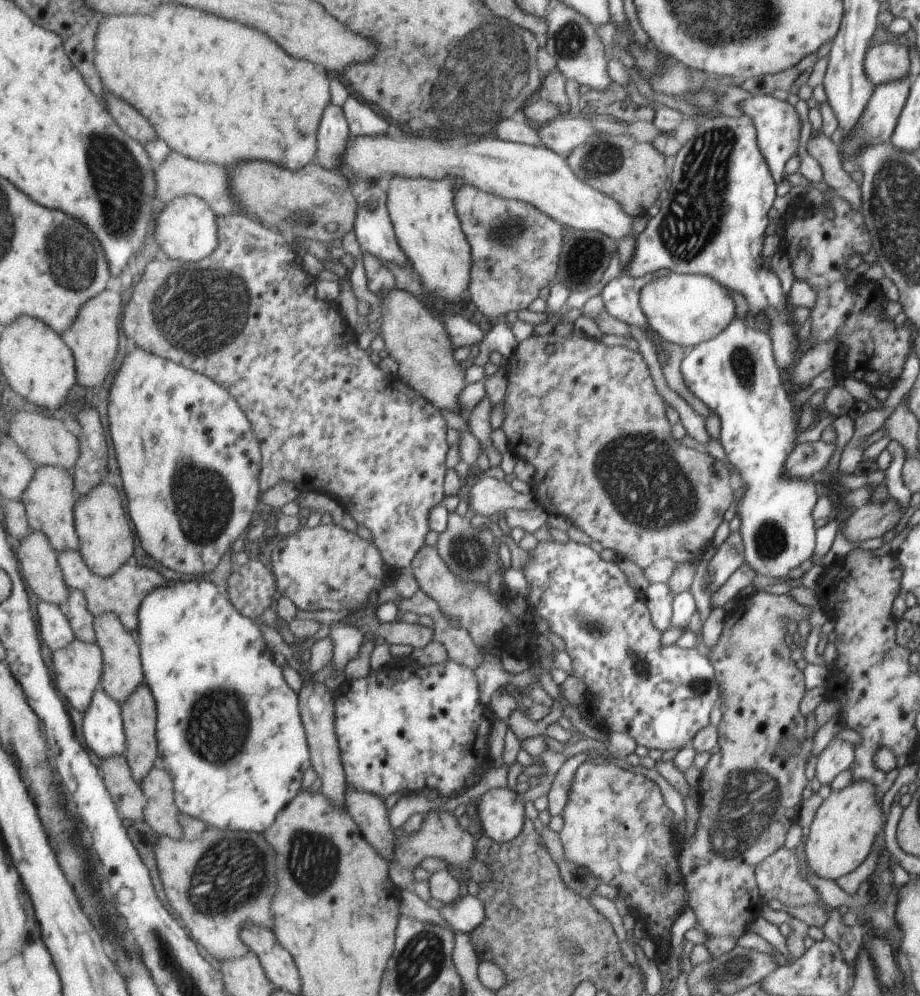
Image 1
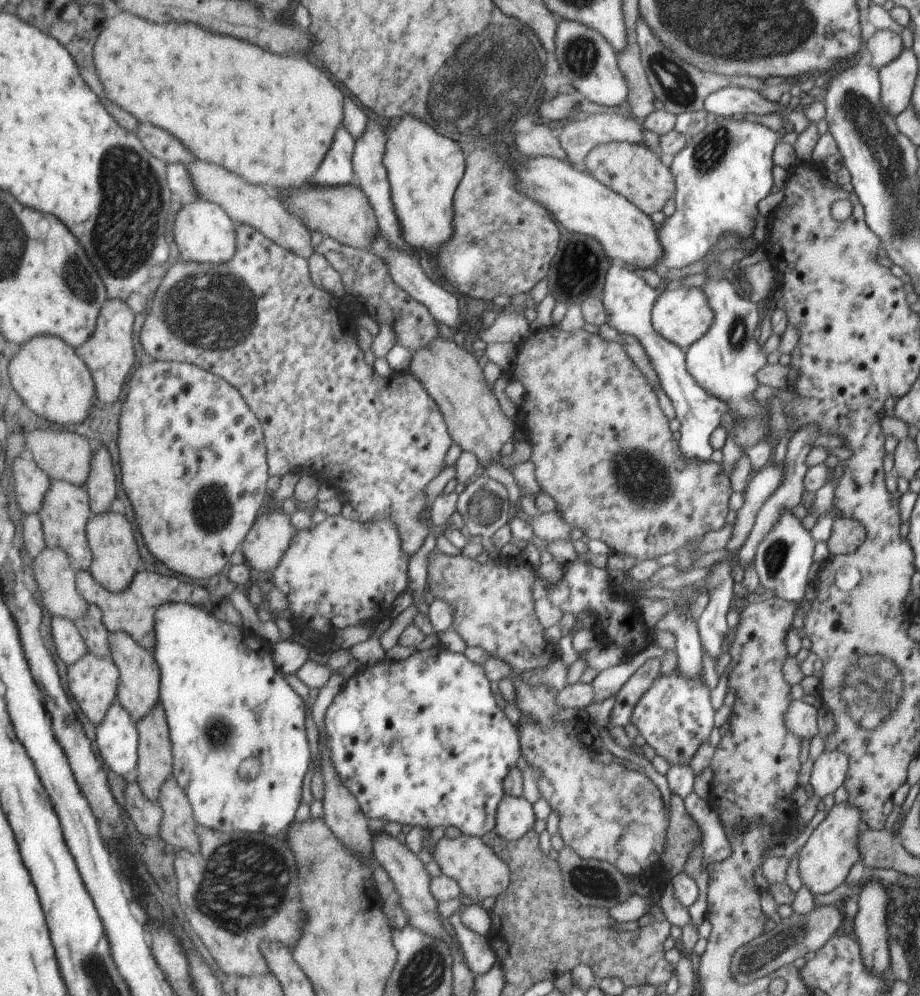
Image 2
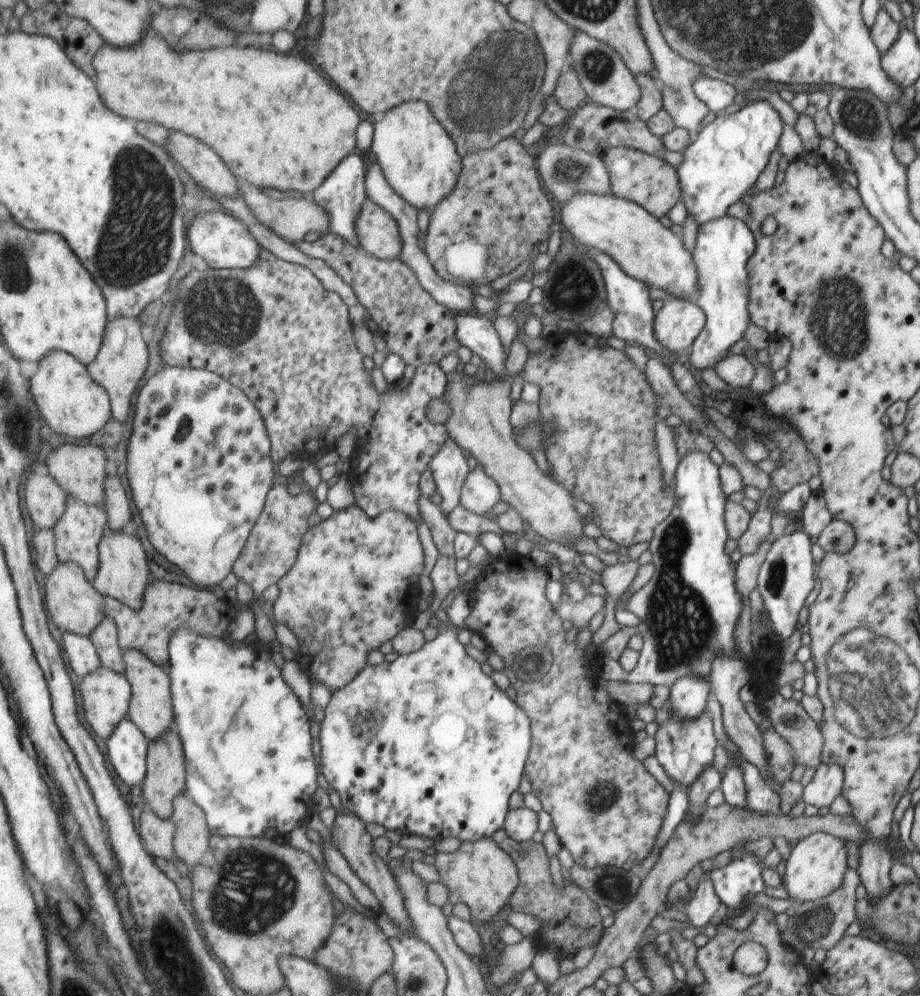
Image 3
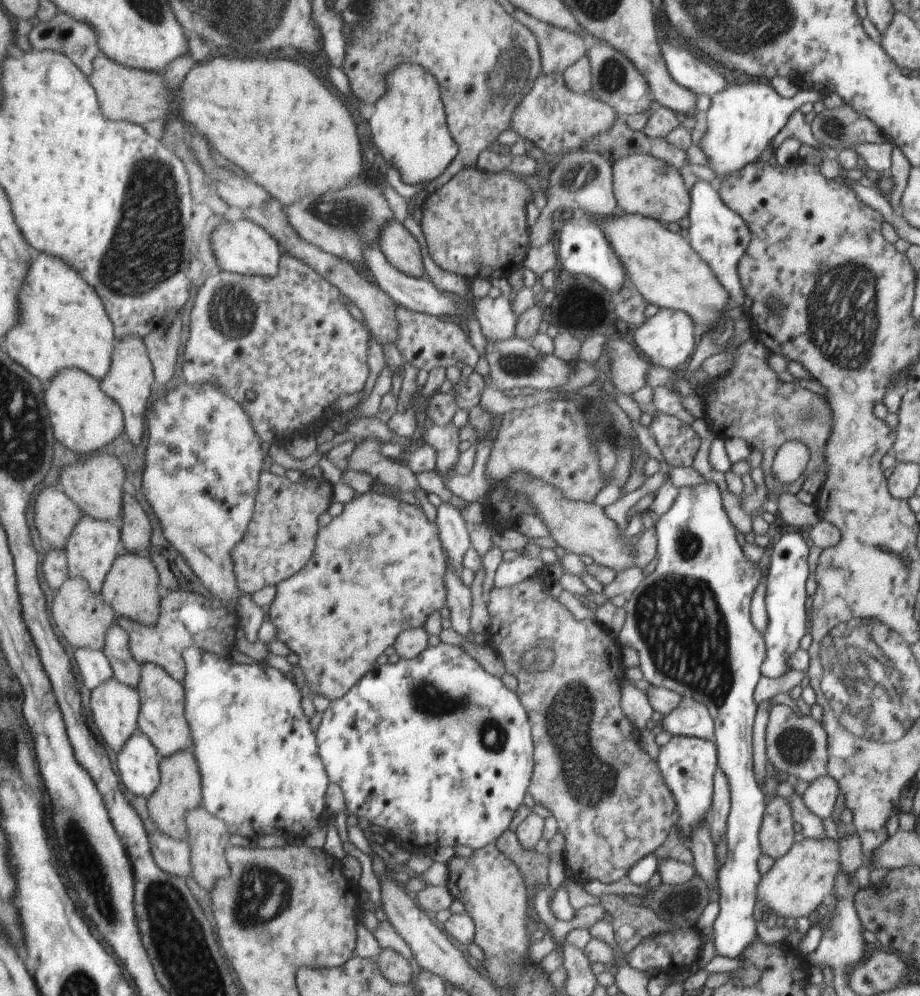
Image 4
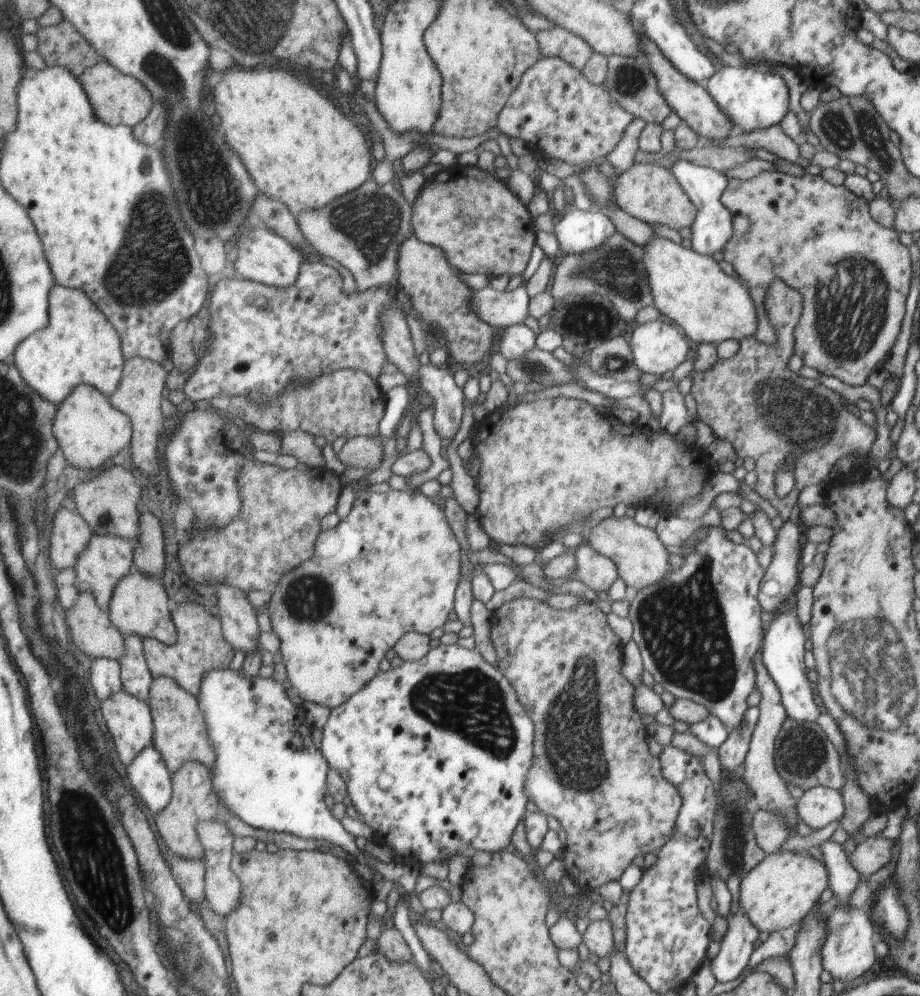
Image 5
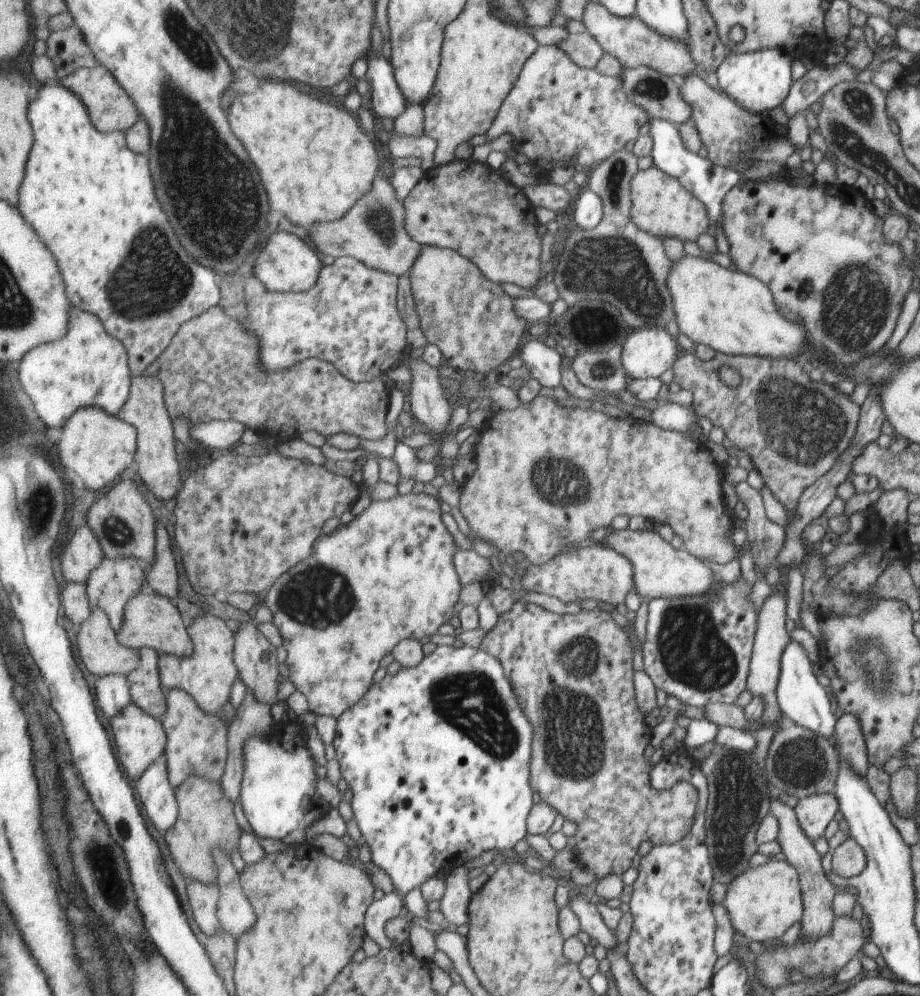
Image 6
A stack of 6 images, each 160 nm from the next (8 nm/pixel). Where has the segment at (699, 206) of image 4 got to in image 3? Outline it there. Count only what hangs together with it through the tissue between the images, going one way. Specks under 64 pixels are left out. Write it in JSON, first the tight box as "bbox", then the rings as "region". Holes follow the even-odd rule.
{"bbox":[688,216,755,370],"region":[[[722,216],[698,226],[692,254],[699,274],[695,304],[705,312],[706,320],[703,330],[696,336],[688,352],[689,364],[697,370],[714,370],[729,354],[729,348],[743,338],[743,332],[749,326],[747,298],[750,298],[750,292],[745,262],[755,250],[749,229],[743,221],[730,216]]]}

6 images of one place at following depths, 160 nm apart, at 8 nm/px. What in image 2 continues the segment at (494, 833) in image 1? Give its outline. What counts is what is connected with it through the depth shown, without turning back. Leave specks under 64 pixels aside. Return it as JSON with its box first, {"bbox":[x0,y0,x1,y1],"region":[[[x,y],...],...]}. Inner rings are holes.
{"bbox":[493,795,534,842],"region":[[[505,795],[497,811],[493,831],[508,842],[517,841],[532,828],[534,819],[531,803],[520,796]]]}

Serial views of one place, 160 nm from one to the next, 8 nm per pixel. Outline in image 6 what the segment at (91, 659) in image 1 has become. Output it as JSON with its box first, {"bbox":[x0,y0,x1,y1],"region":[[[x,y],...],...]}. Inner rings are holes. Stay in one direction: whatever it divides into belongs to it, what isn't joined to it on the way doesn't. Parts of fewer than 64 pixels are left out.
{"bbox":[111,701,168,781],"region":[[[131,701],[119,714],[116,714],[111,721],[114,739],[117,741],[118,755],[121,757],[121,764],[129,772],[131,778],[136,781],[141,775],[164,754],[167,748],[168,736],[164,724],[157,717],[145,712],[135,701]]]}

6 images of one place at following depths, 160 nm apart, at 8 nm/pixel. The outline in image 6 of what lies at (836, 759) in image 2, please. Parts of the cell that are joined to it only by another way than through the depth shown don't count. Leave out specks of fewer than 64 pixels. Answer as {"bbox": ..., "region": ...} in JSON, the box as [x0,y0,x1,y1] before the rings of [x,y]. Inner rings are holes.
{"bbox":[794,793,837,842],"region":[[[834,793],[814,794],[800,798],[794,807],[797,822],[803,834],[811,842],[823,834],[825,826],[835,816],[835,812],[837,812],[837,799]]]}

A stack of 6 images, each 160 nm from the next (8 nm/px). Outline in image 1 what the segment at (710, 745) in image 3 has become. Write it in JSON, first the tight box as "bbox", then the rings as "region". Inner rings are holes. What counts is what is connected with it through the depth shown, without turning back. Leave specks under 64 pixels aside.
{"bbox":[522,540,718,752],"region":[[[542,540],[537,541],[536,547],[529,549],[527,562],[525,562],[522,573],[527,581],[527,594],[524,598],[528,604],[528,615],[533,614],[539,616],[541,620],[545,620],[545,624],[548,624],[548,630],[553,632],[555,636],[559,636],[563,640],[564,651],[567,652],[568,658],[571,662],[571,670],[567,675],[577,678],[583,682],[583,686],[586,688],[586,700],[588,700],[588,710],[590,711],[590,722],[594,723],[595,728],[609,733],[627,733],[633,740],[636,746],[645,746],[645,748],[657,748],[665,752],[671,750],[671,748],[680,749],[686,745],[689,739],[692,739],[696,735],[697,731],[700,731],[705,725],[707,725],[707,718],[709,718],[709,712],[717,700],[718,686],[716,680],[713,680],[713,667],[712,663],[708,660],[707,656],[701,656],[697,649],[692,648],[689,650],[681,650],[675,644],[659,646],[659,632],[656,628],[653,628],[652,624],[649,624],[649,614],[647,614],[647,606],[643,604],[643,600],[637,596],[637,592],[627,584],[627,578],[625,574],[617,568],[616,562],[605,562],[601,560],[589,546],[585,544],[571,542],[557,542],[554,540]]]}

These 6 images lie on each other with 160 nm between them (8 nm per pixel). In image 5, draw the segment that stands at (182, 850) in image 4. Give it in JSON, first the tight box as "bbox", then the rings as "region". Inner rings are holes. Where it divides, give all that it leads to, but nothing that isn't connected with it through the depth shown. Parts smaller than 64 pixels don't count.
{"bbox":[170,855,206,904],"region":[[[170,855],[170,869],[177,882],[182,885],[185,896],[195,904],[206,900],[206,864],[201,859],[188,859]]]}

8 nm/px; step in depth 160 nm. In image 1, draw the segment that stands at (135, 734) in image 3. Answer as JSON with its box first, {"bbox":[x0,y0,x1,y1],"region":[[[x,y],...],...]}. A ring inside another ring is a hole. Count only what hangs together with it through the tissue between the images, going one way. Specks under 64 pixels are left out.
{"bbox":[82,686,128,759],"region":[[[99,686],[90,707],[83,713],[82,734],[85,745],[102,759],[123,755],[128,748],[123,708]]]}

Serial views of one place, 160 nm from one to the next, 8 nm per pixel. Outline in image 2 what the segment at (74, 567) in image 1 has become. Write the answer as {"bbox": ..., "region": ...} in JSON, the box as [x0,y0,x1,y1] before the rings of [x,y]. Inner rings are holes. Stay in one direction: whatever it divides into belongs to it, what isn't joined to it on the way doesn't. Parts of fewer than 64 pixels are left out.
{"bbox":[77,570,215,651],"region":[[[139,570],[137,576],[125,590],[114,593],[97,582],[91,571],[79,571],[77,574],[77,586],[81,594],[89,605],[96,604],[103,611],[104,623],[108,630],[111,633],[128,632],[140,645],[151,651],[156,646],[156,612],[163,603],[181,601],[203,605],[208,611],[211,611],[211,606],[215,603],[215,598],[205,587],[183,582],[177,576],[163,576],[157,572]]]}

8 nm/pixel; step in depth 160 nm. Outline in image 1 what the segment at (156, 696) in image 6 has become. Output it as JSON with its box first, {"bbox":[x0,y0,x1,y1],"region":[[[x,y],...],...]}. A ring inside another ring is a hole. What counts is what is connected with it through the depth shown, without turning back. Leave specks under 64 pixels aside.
{"bbox":[60,589,96,642],"region":[[[71,589],[68,601],[60,606],[74,630],[75,638],[85,642],[96,642],[96,627],[94,614],[89,610],[85,593],[79,589]]]}

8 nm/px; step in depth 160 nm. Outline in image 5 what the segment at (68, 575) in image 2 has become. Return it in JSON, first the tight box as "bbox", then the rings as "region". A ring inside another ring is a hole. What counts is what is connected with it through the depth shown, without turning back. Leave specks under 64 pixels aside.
{"bbox":[65,592,126,660],"region":[[[80,592],[74,607],[71,607],[65,614],[72,642],[85,655],[93,660],[98,658],[119,660],[126,653],[125,634],[116,627],[110,614],[97,604],[96,596],[92,592]]]}

